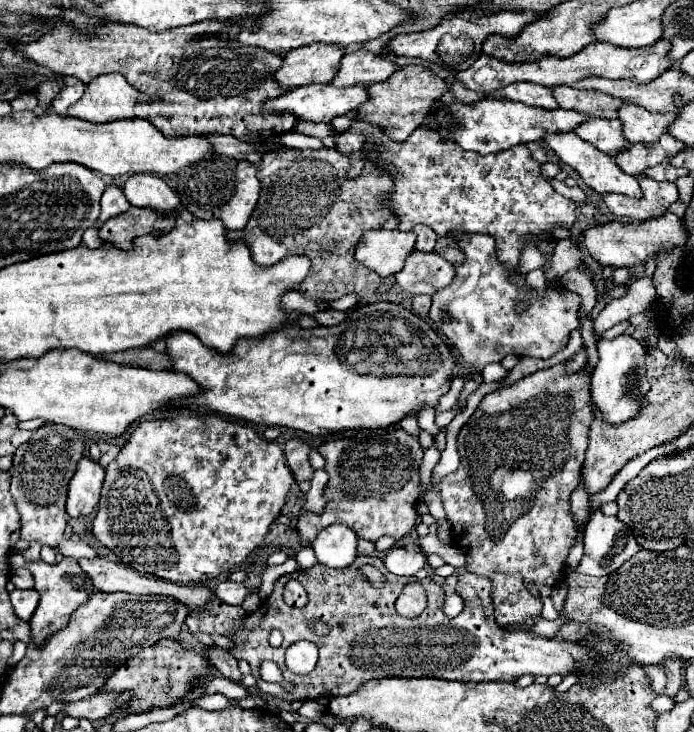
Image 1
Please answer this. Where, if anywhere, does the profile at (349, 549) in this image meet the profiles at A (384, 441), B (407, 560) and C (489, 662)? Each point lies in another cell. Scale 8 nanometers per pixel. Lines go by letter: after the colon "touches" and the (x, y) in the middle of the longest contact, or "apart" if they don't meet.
A: touches (335, 523)
B: apart
C: touches (337, 567)

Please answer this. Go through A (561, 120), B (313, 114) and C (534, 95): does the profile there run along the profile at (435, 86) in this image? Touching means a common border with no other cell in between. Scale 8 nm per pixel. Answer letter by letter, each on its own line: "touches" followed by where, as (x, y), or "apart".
A: touches (430, 109)
B: touches (364, 102)
C: apart

